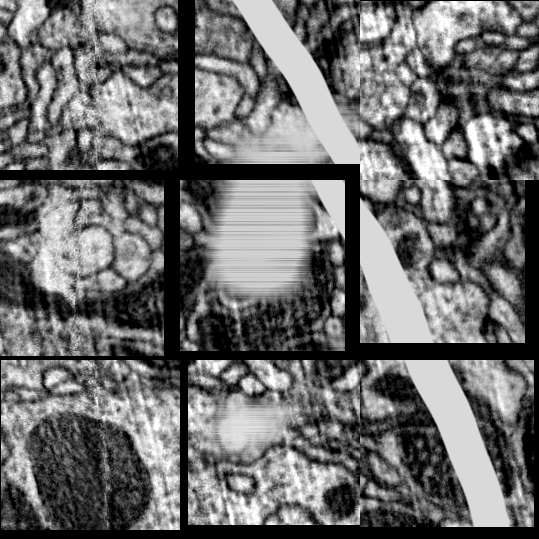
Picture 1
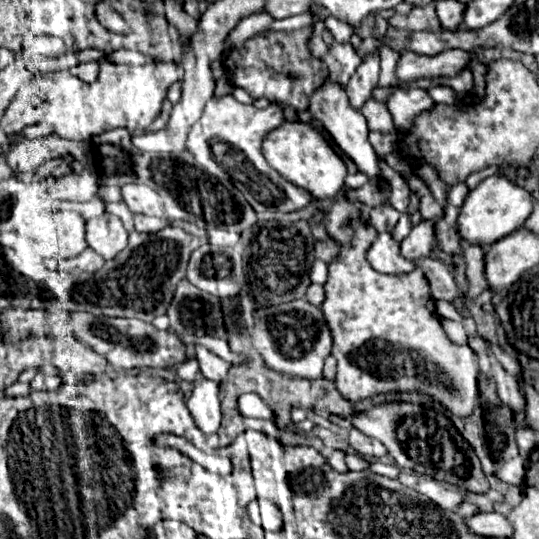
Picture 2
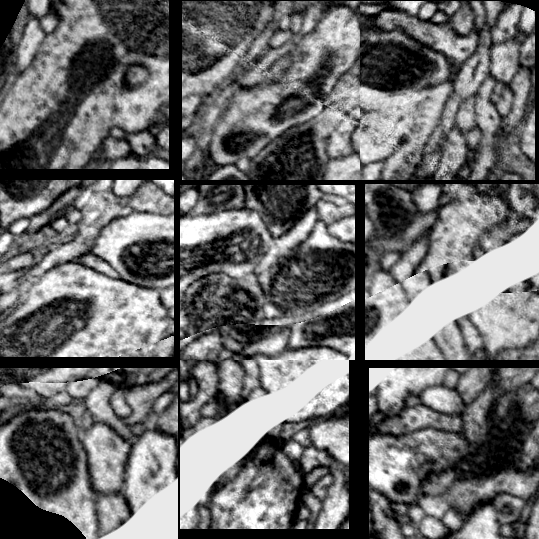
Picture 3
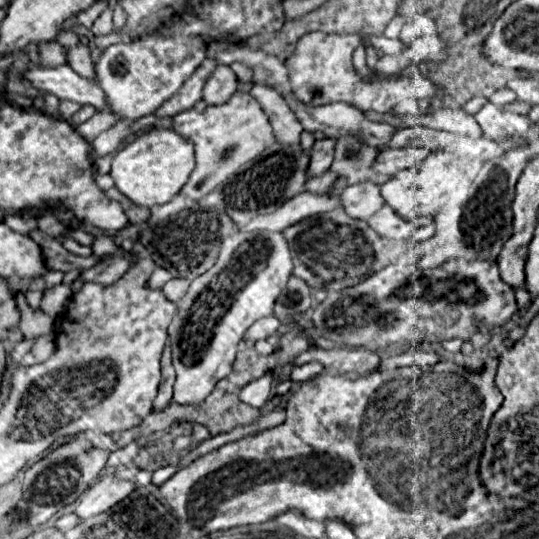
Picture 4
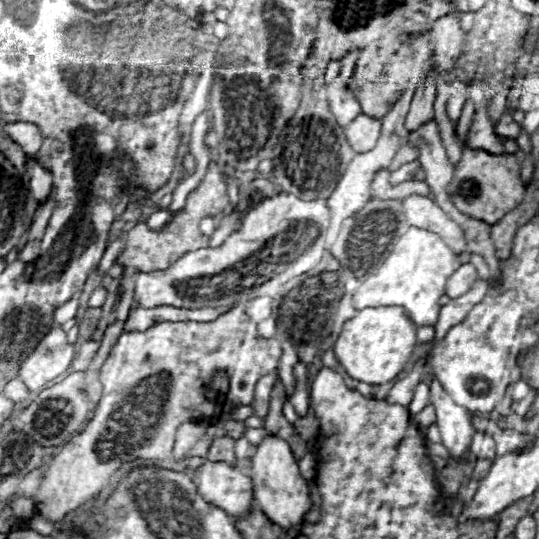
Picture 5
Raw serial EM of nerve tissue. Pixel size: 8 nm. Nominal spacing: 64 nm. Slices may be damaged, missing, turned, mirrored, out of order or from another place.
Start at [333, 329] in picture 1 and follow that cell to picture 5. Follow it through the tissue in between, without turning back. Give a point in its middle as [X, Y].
[259, 309]

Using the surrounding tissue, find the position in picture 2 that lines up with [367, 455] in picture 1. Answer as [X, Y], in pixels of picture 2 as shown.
[349, 428]

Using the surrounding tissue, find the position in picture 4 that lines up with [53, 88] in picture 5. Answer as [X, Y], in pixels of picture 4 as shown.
[382, 509]

